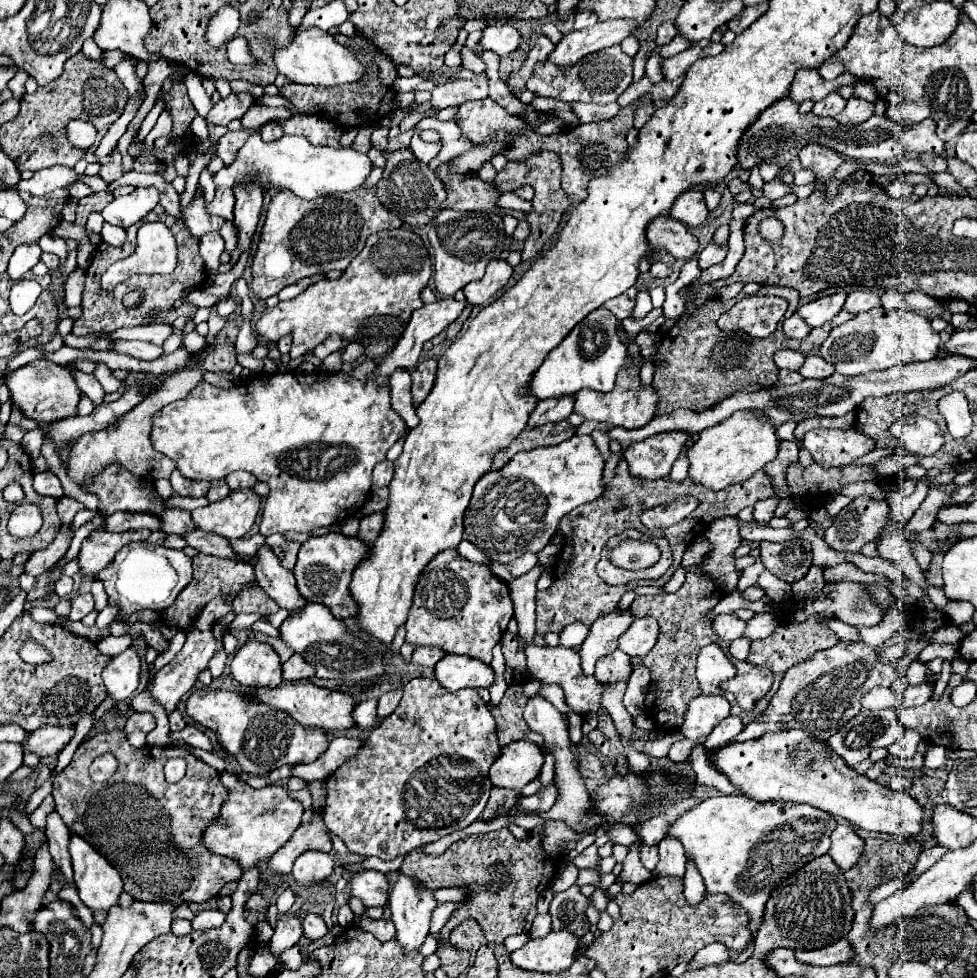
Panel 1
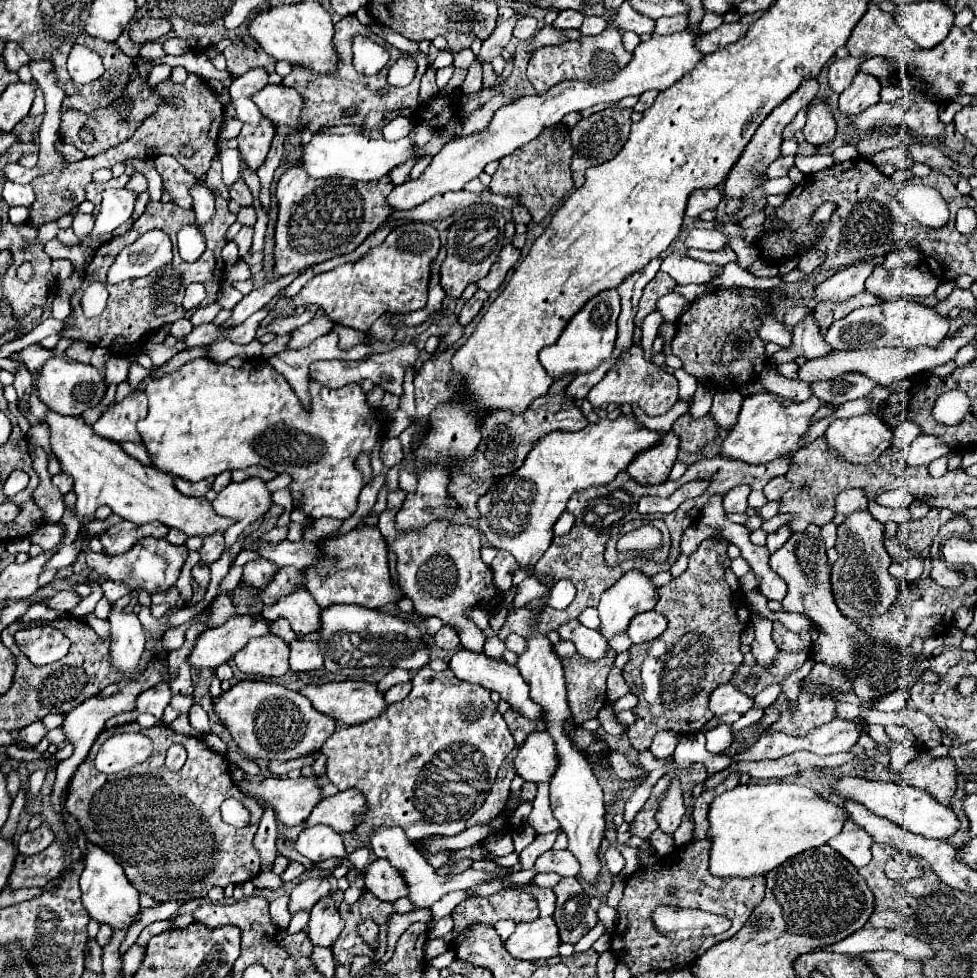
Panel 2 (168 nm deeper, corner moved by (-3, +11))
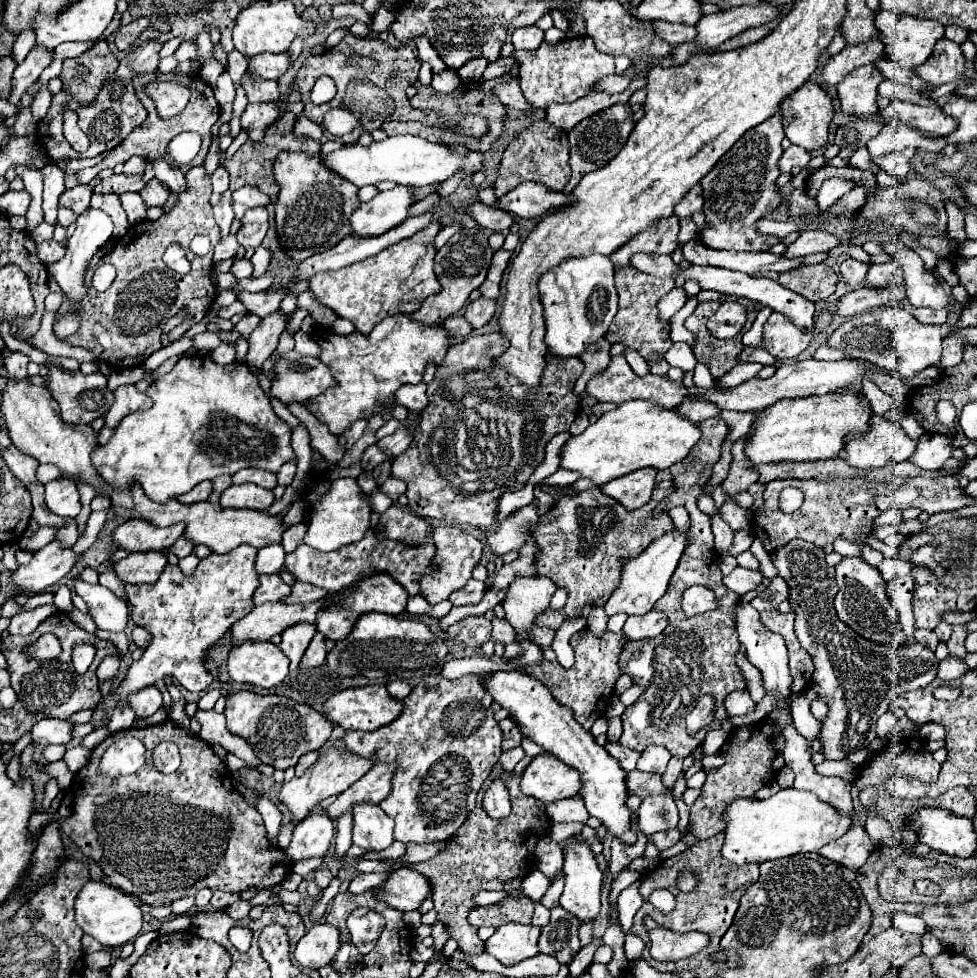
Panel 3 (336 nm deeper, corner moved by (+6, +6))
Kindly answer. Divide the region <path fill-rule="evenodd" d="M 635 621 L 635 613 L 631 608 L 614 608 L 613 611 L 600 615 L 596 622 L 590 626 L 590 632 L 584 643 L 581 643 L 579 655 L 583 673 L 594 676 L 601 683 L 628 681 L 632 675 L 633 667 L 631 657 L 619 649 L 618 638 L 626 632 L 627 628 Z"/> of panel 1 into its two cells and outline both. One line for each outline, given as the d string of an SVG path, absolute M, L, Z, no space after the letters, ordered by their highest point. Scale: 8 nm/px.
M630 607L614 608L613 611L596 618L579 650L584 674L593 676L596 661L619 649L619 635L625 633L633 621L635 621L635 613Z
M616 649L609 655L598 659L593 676L601 683L628 681L632 675L631 657L624 651Z

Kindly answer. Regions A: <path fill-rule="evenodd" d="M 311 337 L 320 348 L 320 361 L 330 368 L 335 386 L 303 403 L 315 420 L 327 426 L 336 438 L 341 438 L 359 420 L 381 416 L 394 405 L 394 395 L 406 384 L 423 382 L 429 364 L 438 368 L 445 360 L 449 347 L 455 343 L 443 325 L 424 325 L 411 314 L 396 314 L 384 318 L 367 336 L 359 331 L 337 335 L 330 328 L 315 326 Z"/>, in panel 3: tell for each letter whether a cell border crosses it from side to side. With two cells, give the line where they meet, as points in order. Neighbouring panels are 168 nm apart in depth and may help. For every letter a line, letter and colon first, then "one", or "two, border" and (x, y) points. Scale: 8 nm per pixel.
A: one

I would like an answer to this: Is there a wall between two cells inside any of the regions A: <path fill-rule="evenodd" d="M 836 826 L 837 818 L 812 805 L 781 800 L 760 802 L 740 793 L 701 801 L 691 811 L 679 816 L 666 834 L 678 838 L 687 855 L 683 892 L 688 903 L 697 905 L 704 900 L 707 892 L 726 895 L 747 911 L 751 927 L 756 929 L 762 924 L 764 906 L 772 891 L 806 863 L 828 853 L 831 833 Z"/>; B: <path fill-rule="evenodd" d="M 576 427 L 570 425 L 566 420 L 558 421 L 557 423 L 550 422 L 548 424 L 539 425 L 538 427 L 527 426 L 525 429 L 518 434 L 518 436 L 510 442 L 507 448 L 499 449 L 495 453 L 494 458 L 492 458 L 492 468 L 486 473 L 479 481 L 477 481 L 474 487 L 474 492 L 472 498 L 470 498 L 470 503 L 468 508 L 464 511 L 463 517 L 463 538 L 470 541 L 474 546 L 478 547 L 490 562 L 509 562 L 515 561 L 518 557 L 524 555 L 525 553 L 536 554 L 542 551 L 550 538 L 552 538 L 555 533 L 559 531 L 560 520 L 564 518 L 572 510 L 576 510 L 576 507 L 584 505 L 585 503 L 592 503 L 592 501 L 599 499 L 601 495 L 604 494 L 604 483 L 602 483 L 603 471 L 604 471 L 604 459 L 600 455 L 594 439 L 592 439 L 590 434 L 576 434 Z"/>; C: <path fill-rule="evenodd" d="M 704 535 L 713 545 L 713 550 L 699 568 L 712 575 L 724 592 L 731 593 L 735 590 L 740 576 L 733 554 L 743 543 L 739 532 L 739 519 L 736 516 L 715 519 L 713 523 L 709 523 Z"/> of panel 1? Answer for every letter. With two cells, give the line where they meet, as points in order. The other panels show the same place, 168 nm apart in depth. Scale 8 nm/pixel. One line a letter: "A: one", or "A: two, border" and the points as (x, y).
A: two, border (687, 858), (694, 863), (707, 891)
B: two, border (575, 434), (558, 444), (520, 450), (501, 469), (491, 470)
C: one

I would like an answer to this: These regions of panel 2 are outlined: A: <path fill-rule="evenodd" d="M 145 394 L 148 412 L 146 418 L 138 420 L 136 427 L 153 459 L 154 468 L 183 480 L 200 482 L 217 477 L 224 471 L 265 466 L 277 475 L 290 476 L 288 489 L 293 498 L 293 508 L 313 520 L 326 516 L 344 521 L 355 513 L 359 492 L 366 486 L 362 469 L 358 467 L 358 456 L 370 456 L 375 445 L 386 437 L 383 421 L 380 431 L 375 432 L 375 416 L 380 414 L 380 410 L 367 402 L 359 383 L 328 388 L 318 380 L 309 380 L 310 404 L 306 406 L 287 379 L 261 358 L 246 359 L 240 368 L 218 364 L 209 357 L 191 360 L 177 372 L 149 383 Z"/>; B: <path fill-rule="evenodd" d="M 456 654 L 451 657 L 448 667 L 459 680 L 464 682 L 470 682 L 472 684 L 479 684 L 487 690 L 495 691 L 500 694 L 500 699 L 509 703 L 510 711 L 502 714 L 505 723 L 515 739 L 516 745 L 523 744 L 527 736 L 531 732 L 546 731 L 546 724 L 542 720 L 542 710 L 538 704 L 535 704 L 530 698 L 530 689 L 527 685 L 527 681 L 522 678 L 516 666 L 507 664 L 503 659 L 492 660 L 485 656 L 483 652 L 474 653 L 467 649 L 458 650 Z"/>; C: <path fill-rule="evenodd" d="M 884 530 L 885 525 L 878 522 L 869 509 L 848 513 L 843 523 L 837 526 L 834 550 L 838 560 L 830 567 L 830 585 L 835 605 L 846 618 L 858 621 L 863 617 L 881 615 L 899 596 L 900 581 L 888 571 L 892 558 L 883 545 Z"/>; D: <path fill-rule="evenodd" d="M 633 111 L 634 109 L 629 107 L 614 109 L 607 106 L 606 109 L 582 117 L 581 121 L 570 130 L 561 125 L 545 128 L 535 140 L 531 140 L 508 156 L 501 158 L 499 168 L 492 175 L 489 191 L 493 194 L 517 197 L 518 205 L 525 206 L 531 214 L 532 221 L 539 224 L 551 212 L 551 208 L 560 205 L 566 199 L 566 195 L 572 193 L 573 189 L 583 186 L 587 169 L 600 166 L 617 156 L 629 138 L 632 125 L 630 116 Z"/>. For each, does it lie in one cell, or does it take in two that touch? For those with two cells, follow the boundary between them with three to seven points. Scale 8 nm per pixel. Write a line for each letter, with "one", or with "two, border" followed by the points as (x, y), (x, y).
A: one
B: two, border (511, 710), (518, 711), (527, 717), (541, 719)
C: one
D: two, border (569, 130), (573, 151), (569, 168), (574, 188)

